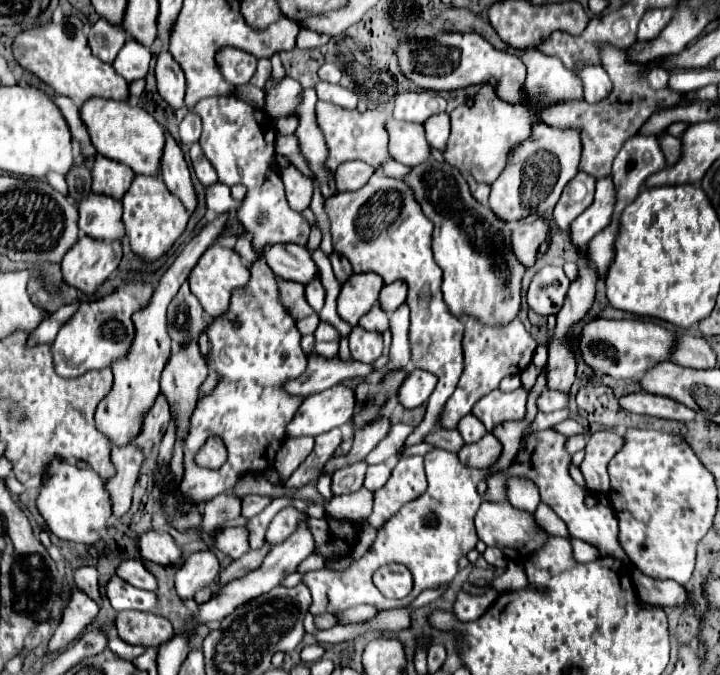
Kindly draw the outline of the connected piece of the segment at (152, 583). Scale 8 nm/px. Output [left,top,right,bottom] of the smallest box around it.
[117,559,157,591]

